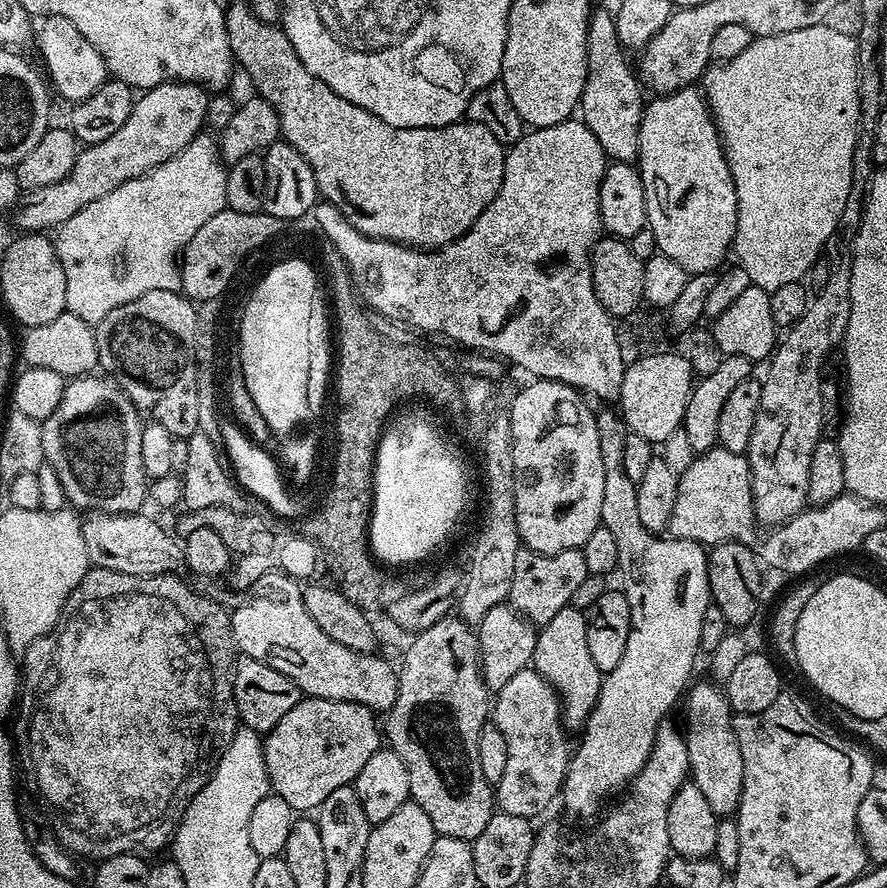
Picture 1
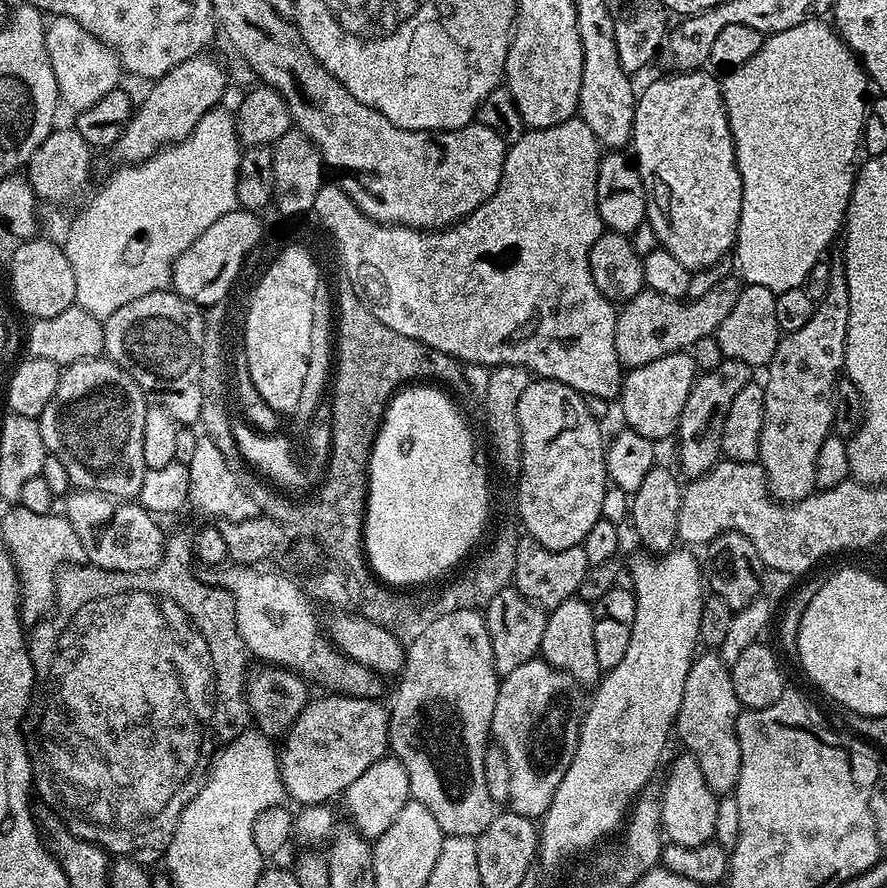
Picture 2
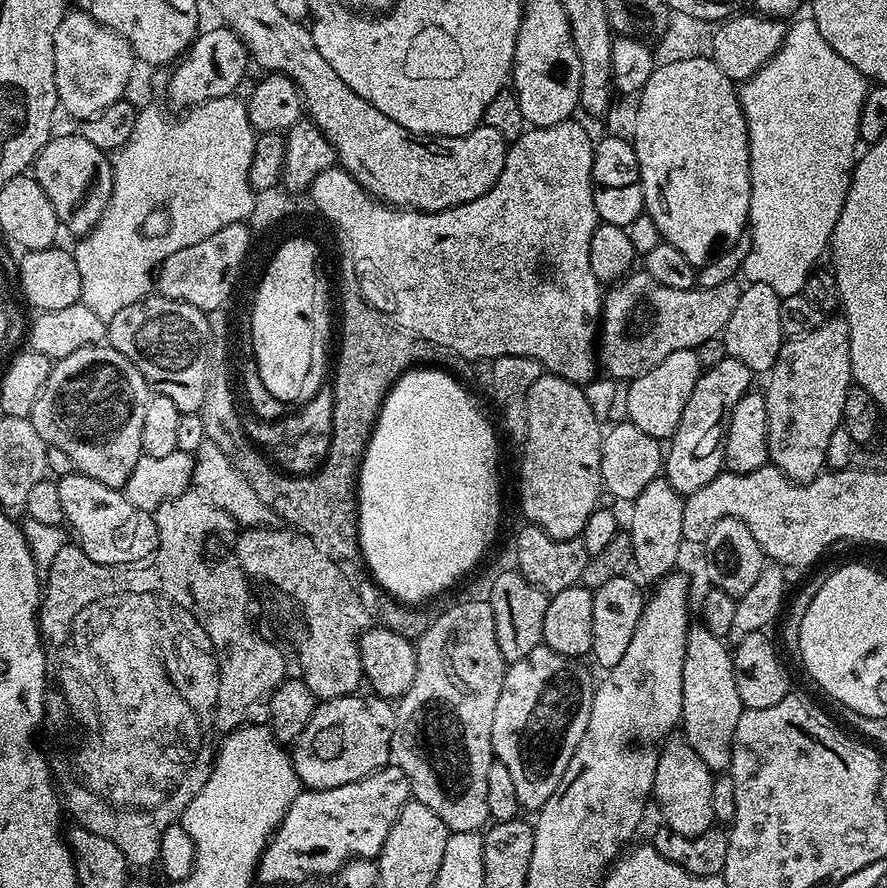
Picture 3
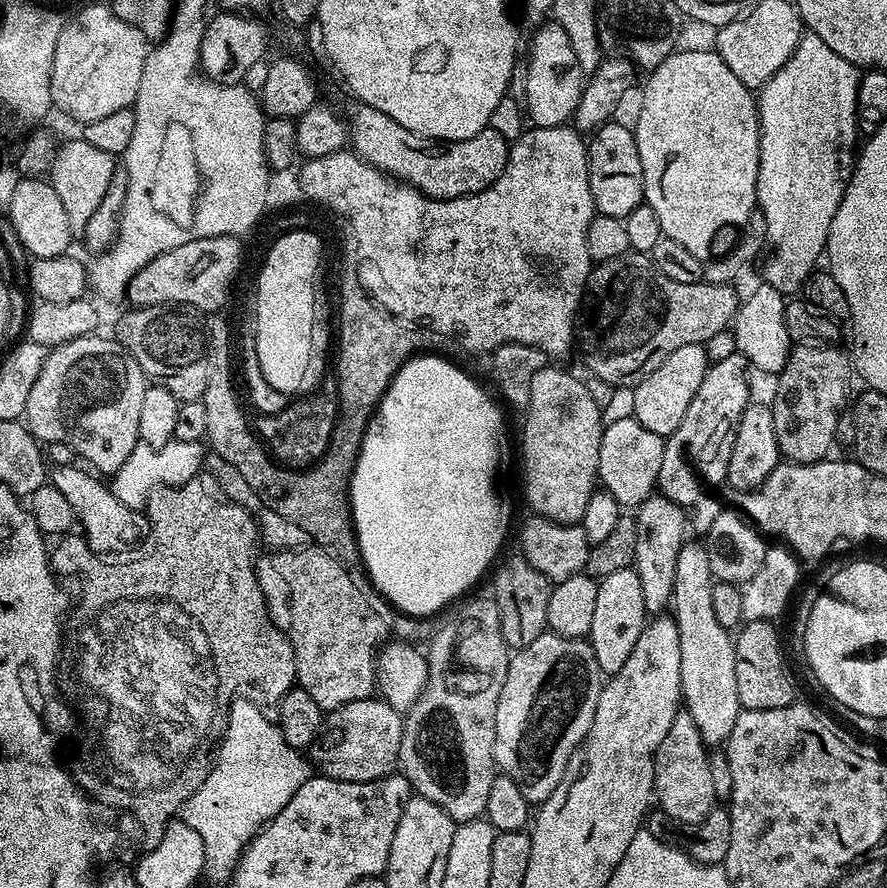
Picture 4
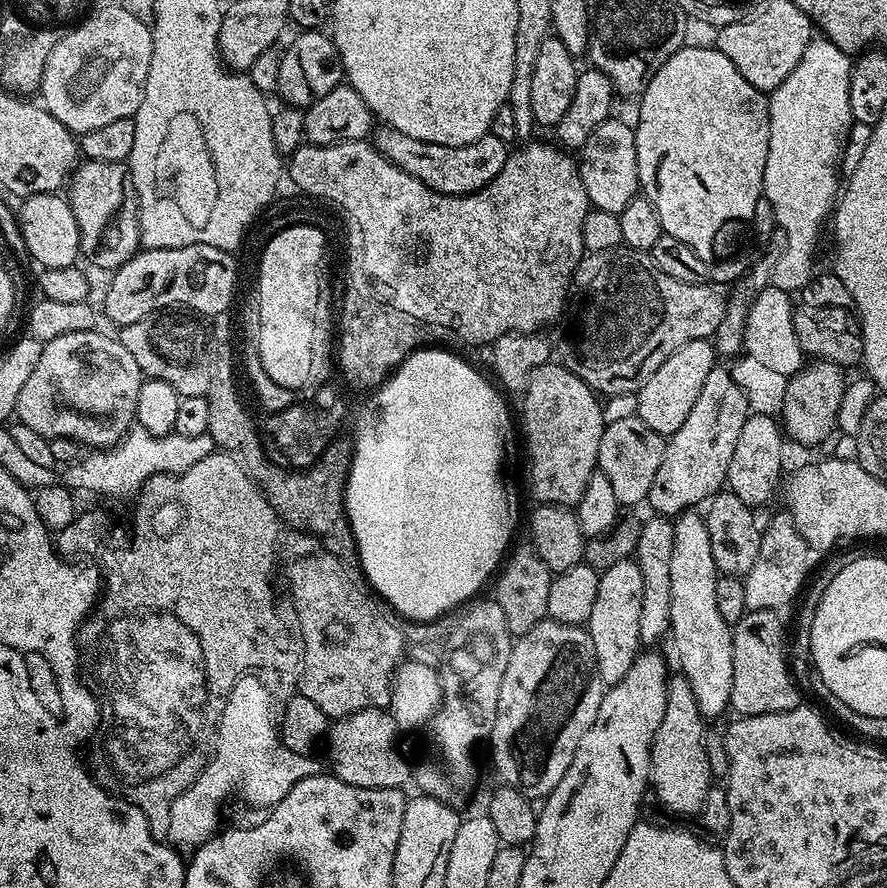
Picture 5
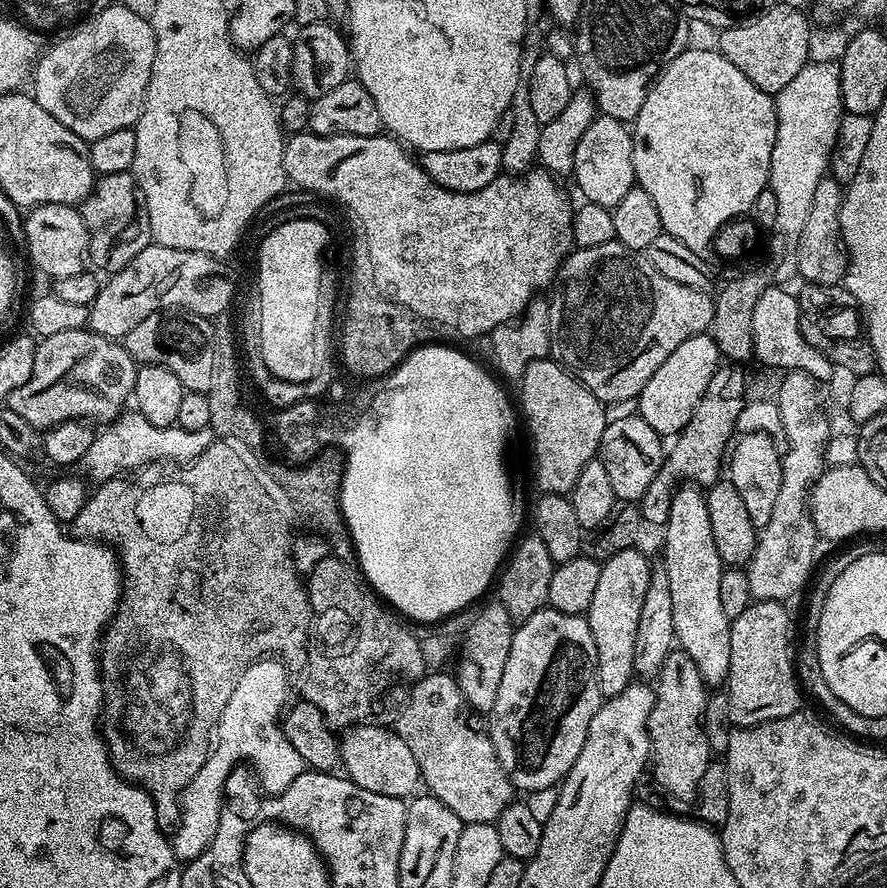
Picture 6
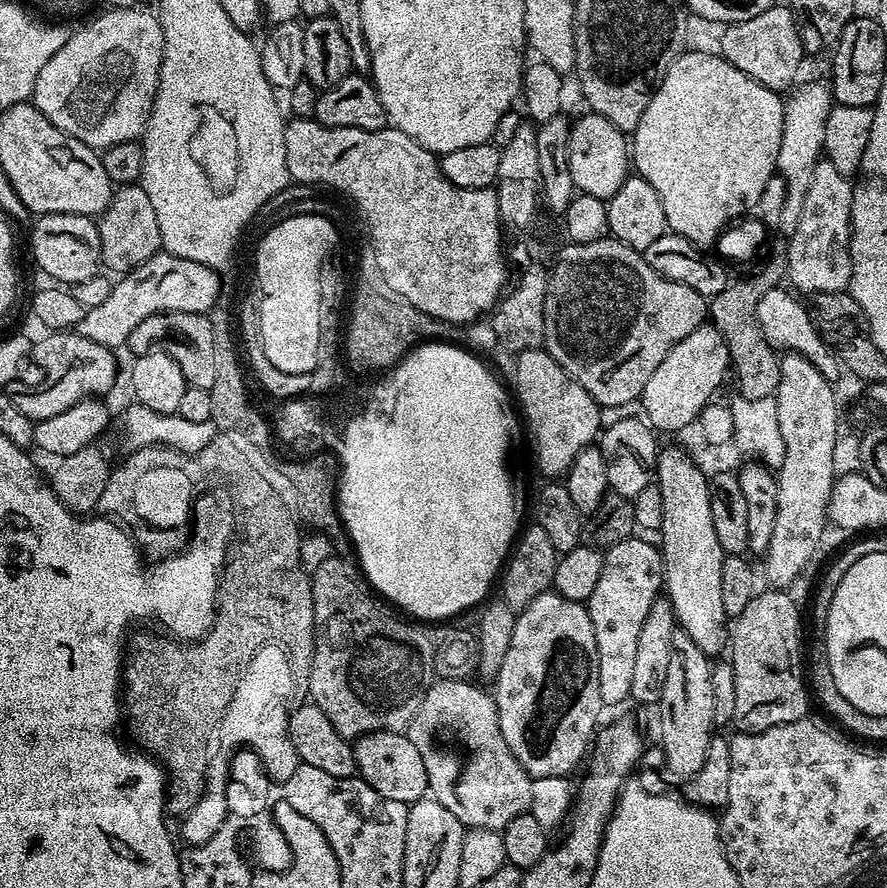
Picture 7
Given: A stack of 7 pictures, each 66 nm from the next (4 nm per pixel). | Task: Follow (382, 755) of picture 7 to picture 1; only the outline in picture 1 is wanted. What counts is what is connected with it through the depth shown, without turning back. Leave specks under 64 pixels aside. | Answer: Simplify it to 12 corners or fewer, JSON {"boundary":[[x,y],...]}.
{"boundary":[[313,696],[263,737],[296,814],[352,784],[382,746],[377,713]]}

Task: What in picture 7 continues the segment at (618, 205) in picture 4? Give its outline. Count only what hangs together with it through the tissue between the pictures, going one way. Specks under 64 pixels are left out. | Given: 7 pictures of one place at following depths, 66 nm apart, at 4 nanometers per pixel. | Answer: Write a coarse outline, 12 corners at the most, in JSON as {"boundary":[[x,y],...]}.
{"boundary":[[597,112],[571,121],[570,178],[607,202],[630,175],[630,140]]}

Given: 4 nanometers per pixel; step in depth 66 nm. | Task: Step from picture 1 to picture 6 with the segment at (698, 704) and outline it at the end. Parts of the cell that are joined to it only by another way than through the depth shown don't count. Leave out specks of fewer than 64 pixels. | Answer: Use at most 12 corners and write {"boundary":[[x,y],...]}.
{"boundary":[[673,491],[664,532],[679,651],[705,684],[730,670],[705,493]]}

